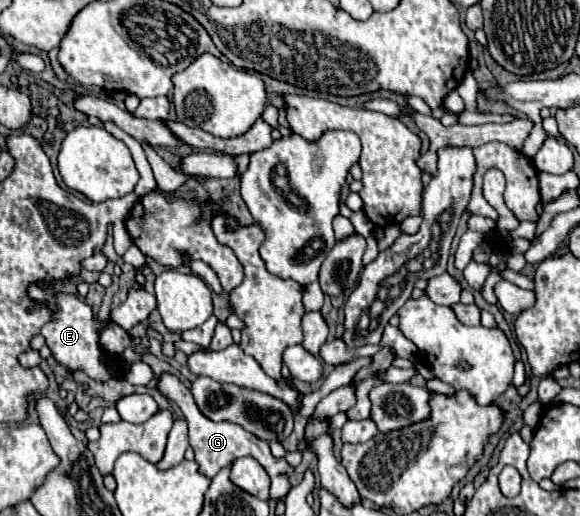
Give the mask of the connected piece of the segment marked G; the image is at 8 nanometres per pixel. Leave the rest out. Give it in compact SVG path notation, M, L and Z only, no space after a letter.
M162 374L162 376L160 376L158 390L162 392L162 396L166 396L168 400L174 400L174 402L180 406L180 410L182 410L186 422L188 422L190 446L192 446L192 450L194 450L194 454L196 454L194 460L198 462L198 470L200 470L204 476L212 478L212 476L216 476L224 466L228 466L232 460L242 458L242 456L252 456L252 458L256 458L256 460L266 468L266 472L268 472L270 478L272 478L270 498L272 498L272 500L284 498L284 476L290 476L290 474L292 474L292 468L286 464L284 458L278 460L278 458L274 458L274 456L270 454L270 446L268 446L266 440L260 440L260 438L252 436L250 432L246 432L246 430L240 428L238 424L212 422L212 420L208 420L208 418L196 408L196 402L194 402L192 392L190 392L176 376L172 376L172 374Z

